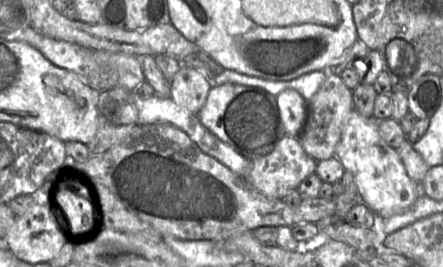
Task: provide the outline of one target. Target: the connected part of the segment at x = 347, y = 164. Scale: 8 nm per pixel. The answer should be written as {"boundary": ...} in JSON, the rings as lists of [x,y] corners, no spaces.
{"boundary":[[[353,109],[344,121],[335,156],[345,171],[354,176],[359,200],[381,219],[385,219],[411,208],[422,193],[421,184],[408,176],[397,150],[388,146],[382,138],[377,122]]]}

